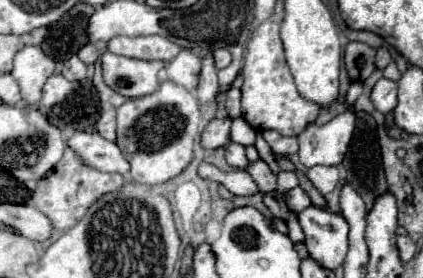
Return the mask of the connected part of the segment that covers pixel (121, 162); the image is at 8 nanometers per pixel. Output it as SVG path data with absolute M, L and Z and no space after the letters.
M76 132L66 141L66 148L72 148L86 164L98 168L100 172L126 174L130 170L130 164L118 144L104 140L98 132Z

